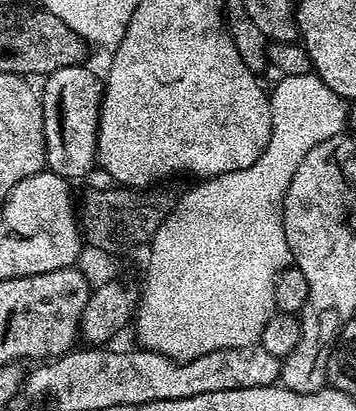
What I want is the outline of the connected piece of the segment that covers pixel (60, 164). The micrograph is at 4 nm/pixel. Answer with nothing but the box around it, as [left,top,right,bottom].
[40,64,104,182]

